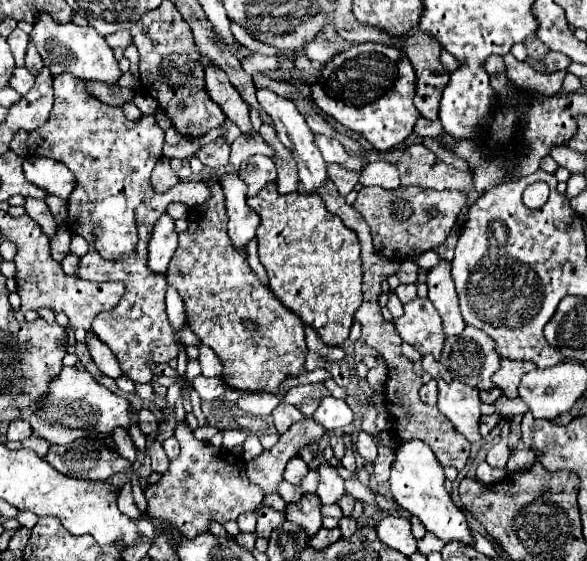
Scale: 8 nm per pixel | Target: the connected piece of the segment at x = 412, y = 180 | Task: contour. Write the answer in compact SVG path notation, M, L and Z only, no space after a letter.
M414 144L404 150L404 156L398 160L398 172L402 186L418 186L418 188L432 188L432 190L460 190L460 192L472 192L474 190L474 178L470 170L458 170L450 164L444 164L438 160L438 156L428 150L424 144Z

